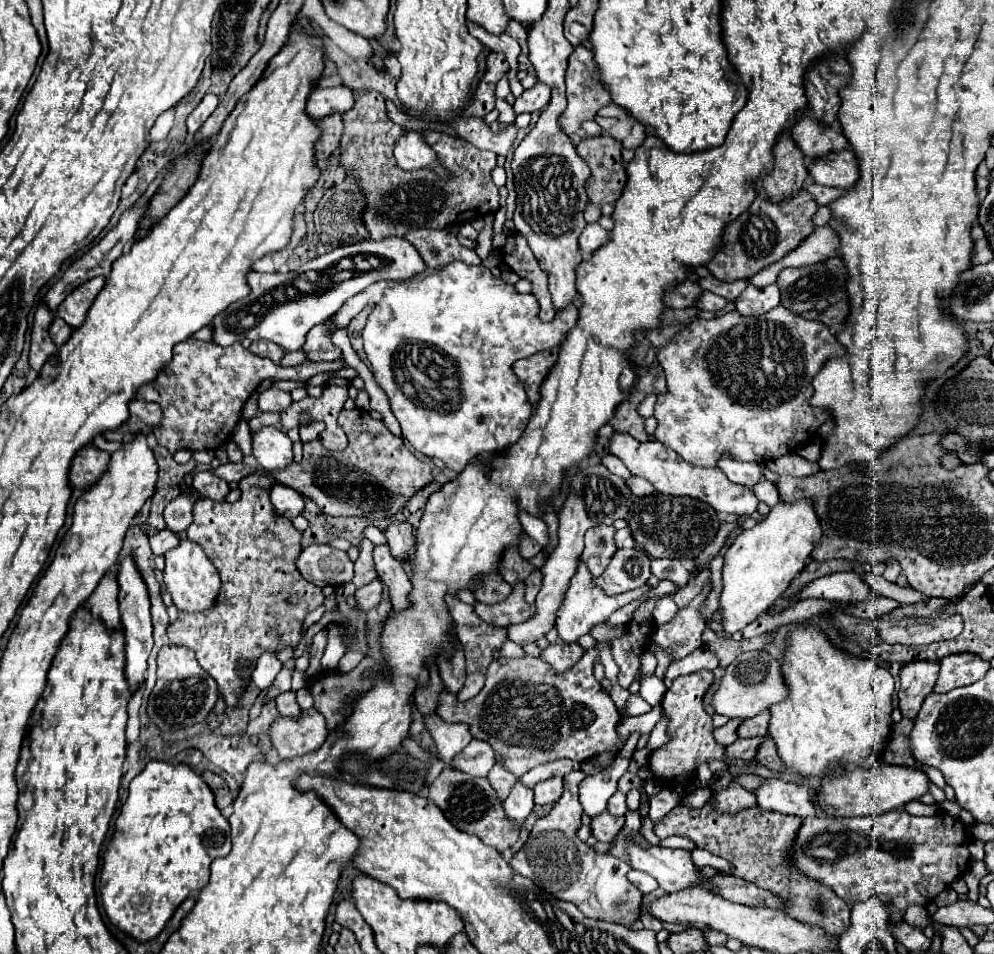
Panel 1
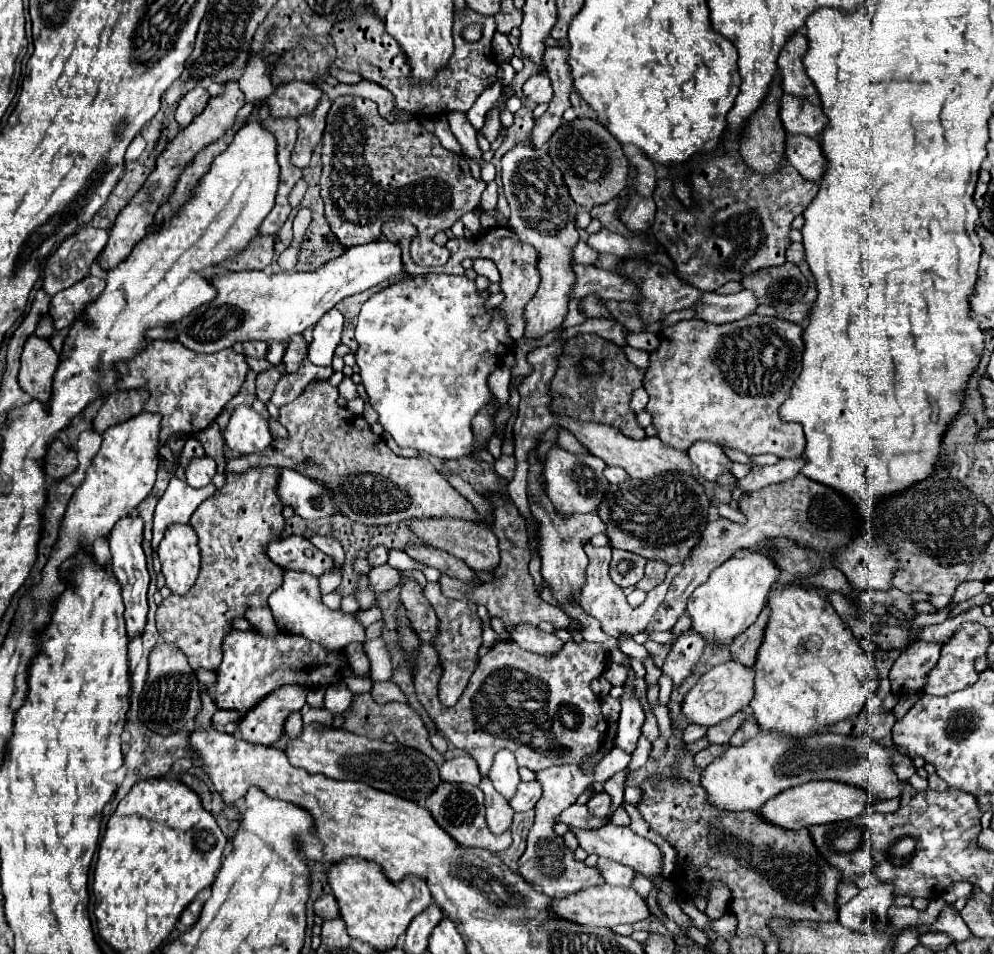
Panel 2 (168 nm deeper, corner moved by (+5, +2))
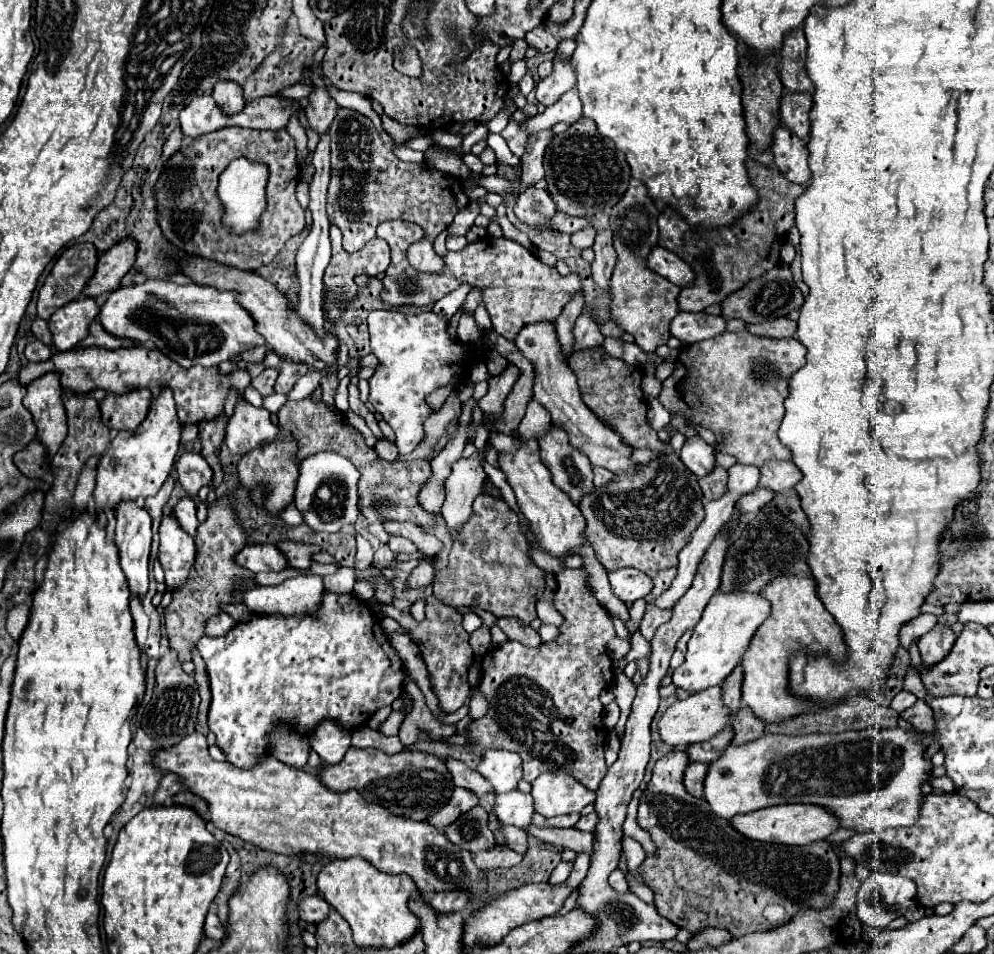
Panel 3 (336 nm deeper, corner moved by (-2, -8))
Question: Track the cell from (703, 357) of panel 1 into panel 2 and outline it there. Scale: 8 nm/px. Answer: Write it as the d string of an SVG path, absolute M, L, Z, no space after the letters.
M749 315L743 317L741 321L733 321L733 323L723 323L723 325L713 325L713 323L705 323L705 321L697 321L697 319L689 319L689 321L679 321L673 327L667 327L661 333L661 345L659 349L655 349L649 355L649 367L645 373L645 389L649 393L649 403L647 403L647 411L651 411L653 415L653 425L657 427L657 437L673 449L681 449L685 451L693 441L711 441L717 445L729 445L737 451L743 451L745 455L759 455L759 453L771 453L777 455L779 459L795 459L803 455L803 447L805 447L805 437L803 437L803 429L801 425L789 425L783 423L777 415L779 405L785 401L785 397L789 397L789 391L793 387L793 381L797 379L797 375L801 373L801 353L803 353L803 343L801 343L801 327L777 317L761 317L761 315Z

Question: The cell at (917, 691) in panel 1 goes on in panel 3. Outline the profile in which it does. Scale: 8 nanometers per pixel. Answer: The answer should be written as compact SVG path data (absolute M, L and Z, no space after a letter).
M936 625L924 637L920 637L918 647L920 647L920 655L922 655L922 669L930 671L934 665L944 661L946 655L950 653L954 641L956 641L956 635L952 633L952 629L940 627L940 625Z

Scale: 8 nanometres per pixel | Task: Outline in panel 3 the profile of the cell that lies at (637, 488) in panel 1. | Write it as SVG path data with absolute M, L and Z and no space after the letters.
M594 467L594 485L596 485L596 487L604 487L604 485L608 485L612 479L614 479L614 473L612 473L612 471Z

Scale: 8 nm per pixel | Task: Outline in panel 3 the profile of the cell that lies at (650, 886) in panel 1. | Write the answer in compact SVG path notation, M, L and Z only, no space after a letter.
M616 869L616 871L612 871L612 873L610 873L608 883L610 883L610 887L612 887L614 891L618 891L618 893L626 893L626 891L628 891L626 877L624 877L624 873L622 873L620 869Z

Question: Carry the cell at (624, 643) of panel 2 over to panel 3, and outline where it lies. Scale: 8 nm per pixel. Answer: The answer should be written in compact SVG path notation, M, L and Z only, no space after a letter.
M614 637L610 643L608 643L608 655L614 659L614 661L622 661L630 651L630 643L628 641L622 641L620 637Z

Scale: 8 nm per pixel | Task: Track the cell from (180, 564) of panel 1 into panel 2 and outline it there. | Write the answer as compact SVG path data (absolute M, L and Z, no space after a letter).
M169 525L159 543L159 559L163 565L165 585L173 593L185 595L193 587L201 565L201 553L197 549L197 535L193 533L193 527Z

